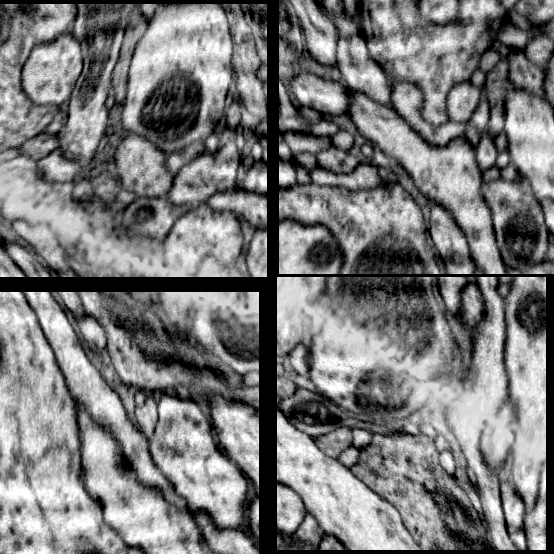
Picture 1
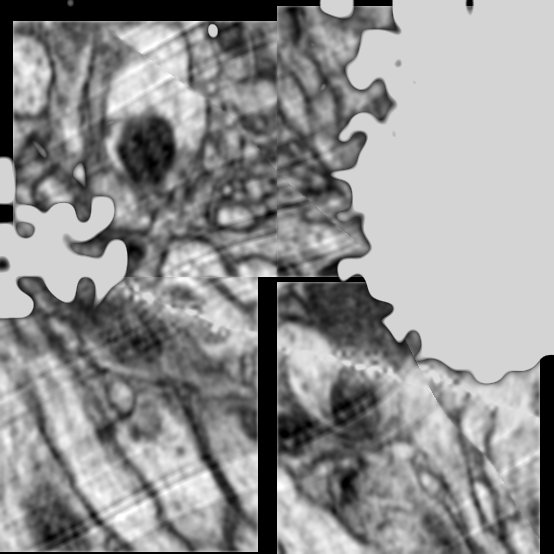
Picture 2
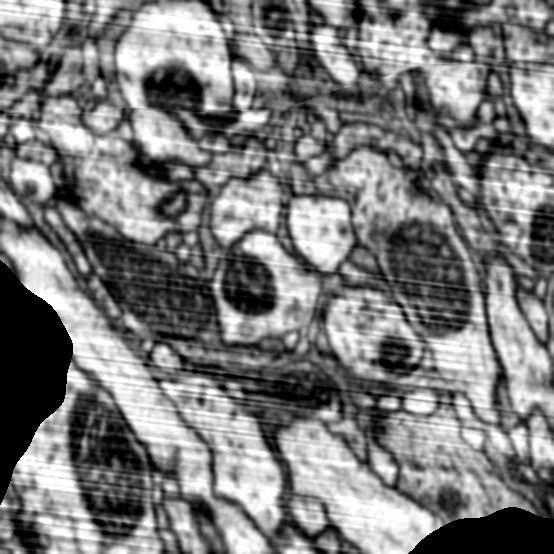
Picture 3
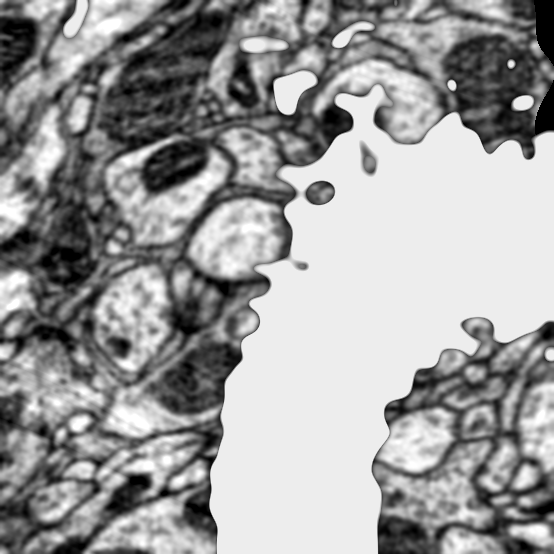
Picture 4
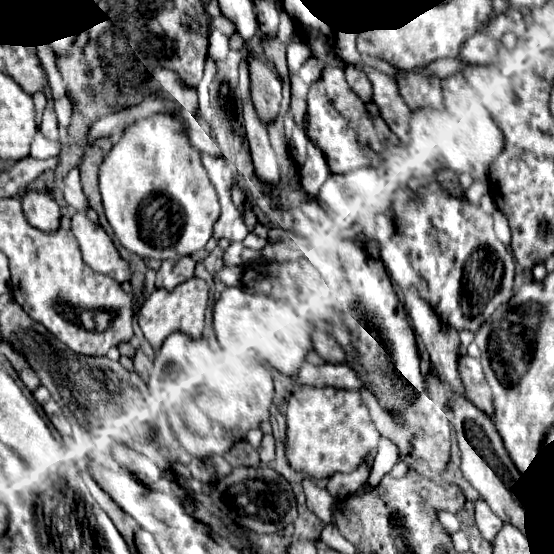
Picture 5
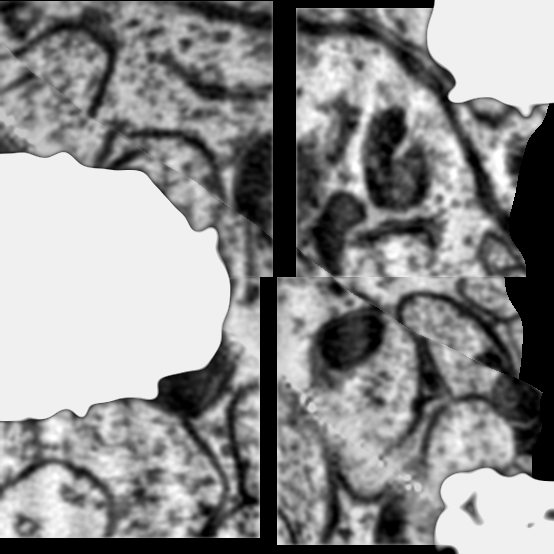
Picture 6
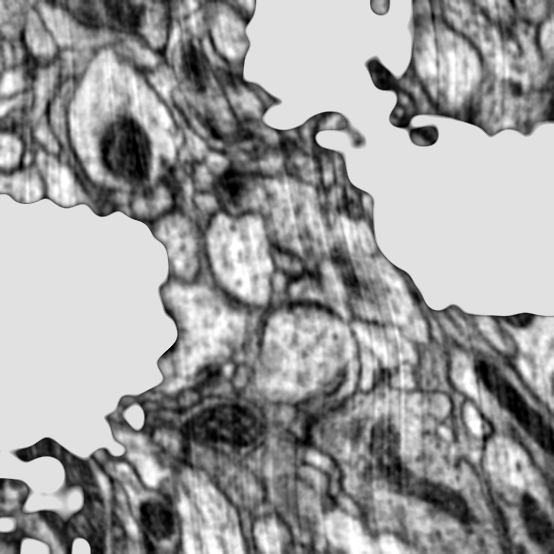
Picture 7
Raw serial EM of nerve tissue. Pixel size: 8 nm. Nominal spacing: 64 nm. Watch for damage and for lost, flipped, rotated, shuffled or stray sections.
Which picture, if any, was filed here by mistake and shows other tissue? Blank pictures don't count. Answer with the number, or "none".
6

